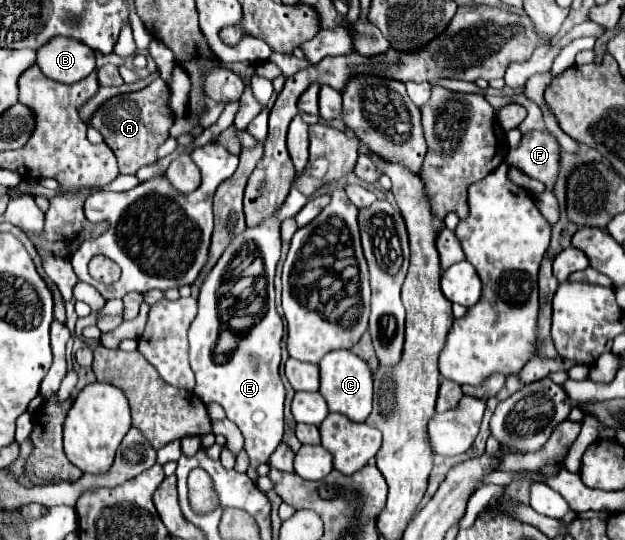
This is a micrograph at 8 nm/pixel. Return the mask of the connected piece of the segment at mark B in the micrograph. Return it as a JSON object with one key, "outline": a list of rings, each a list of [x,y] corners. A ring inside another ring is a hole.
{"outline":[[[54,37],[38,49],[38,67],[58,83],[78,83],[96,69],[94,51],[76,39]]]}

